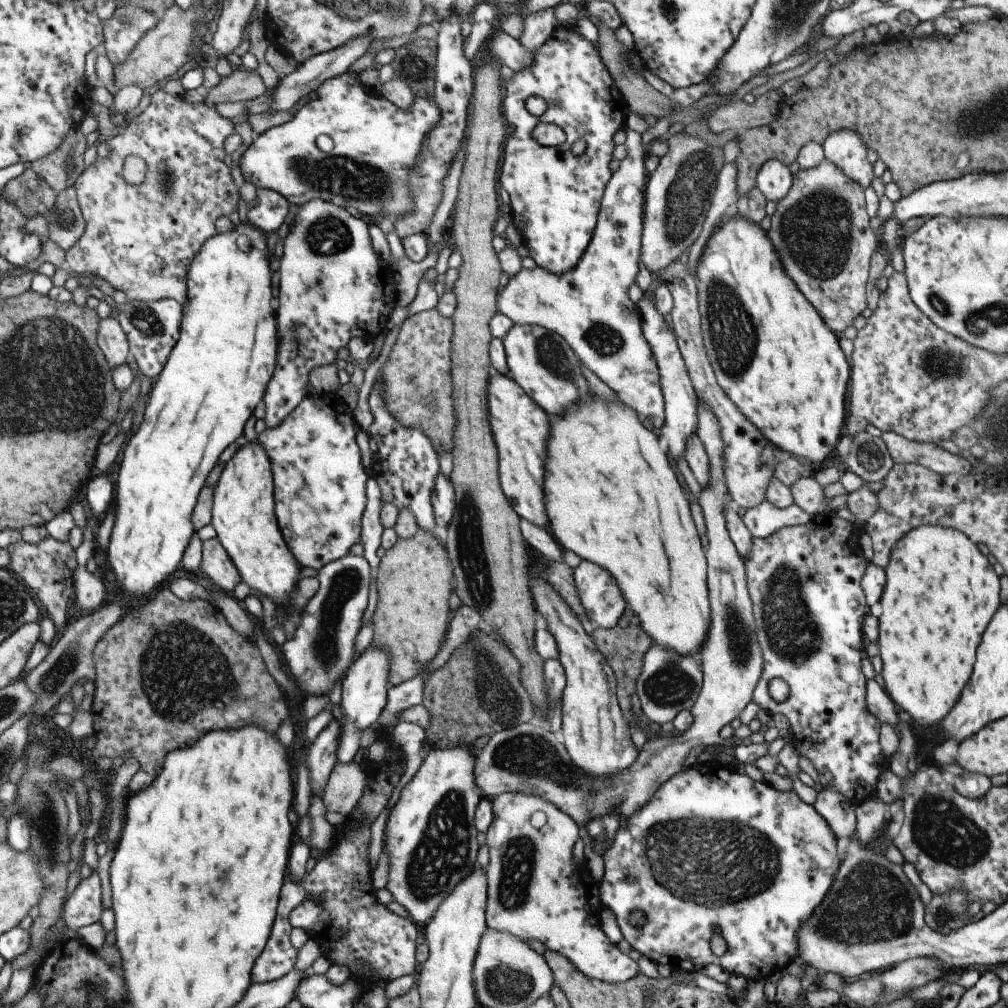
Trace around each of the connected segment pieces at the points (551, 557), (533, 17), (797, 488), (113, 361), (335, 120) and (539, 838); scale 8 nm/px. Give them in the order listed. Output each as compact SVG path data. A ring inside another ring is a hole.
M518 518L517 527L519 527L519 533L521 533L521 537L527 546L541 558L545 558L547 561L564 563L563 554L561 554L547 530L527 522L524 518Z
M552 8L533 12L525 18L523 30L517 42L520 42L521 46L527 48L529 52L531 50L535 52L558 26L557 20L553 18Z
M799 478L793 486L788 488L793 498L793 503L807 514L819 515L828 513L828 501L823 496L822 486L814 478Z
M106 317L99 320L96 330L96 343L109 366L113 369L125 362L128 344L117 320Z
M345 71L335 78L321 82L315 90L315 98L303 104L295 112L292 120L254 135L251 144L240 155L237 166L245 181L253 184L255 188L269 188L278 192L286 198L290 206L307 202L311 196L341 208L355 208L369 223L377 221L381 214L393 219L399 214L409 214L413 210L413 198L407 186L407 174L413 170L417 156L421 154L421 140L427 138L427 132L431 132L437 122L439 122L439 110L433 102L433 95L425 98L414 96L411 106L407 110L401 110L395 108L380 94L378 96L370 94L367 86L359 81L358 74ZM319 134L331 138L333 142L331 152L321 152L315 146L315 138Z
M506 792L498 794L497 796L493 796L490 798L491 810L492 810L492 819L487 827L487 830L484 832L485 834L485 846L487 846L488 850L488 862L485 867L485 876L487 876L487 888L486 888L486 905L485 905L485 922L486 928L491 930L497 930L497 932L503 932L507 934L511 934L511 936L515 936L520 938L523 941L527 940L537 940L537 942L541 942L546 950L550 950L560 954L567 958L571 964L581 972L581 974L585 974L585 976L589 976L589 978L595 978L597 980L601 980L603 982L611 982L615 984L619 984L619 982L625 982L629 980L629 978L633 978L639 974L639 968L637 967L637 963L633 961L627 954L623 954L617 949L617 946L609 941L603 931L600 928L600 918L599 913L603 904L599 900L599 886L596 881L593 880L587 869L585 869L584 877L580 877L579 880L571 880L570 876L575 872L575 864L579 867L583 867L584 861L576 860L572 857L573 844L575 844L575 840L577 837L577 830L575 826L575 822L567 816L564 812L561 812L557 806L554 804L549 804L547 800L543 800L543 798L539 798L539 796L533 796L532 794L513 794L513 792ZM533 812L542 812L543 816L545 816L545 824L541 826L541 828L535 828L535 826L531 826L531 814Z

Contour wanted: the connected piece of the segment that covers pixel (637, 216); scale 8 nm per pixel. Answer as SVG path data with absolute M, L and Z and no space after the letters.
M625 129L627 154L619 161L619 168L611 173L603 191L599 212L596 216L593 236L583 251L577 264L561 274L551 274L539 267L520 268L511 276L507 284L496 293L496 310L507 316L515 324L537 325L557 333L571 347L579 362L591 370L603 384L611 388L616 397L639 417L649 418L649 422L659 429L664 421L664 404L660 391L659 373L655 358L642 333L642 321L638 318L638 306L627 296L627 288L634 283L639 270L639 250L641 250L641 222L643 222L643 191L645 168L643 162L646 151L641 146L641 135Z

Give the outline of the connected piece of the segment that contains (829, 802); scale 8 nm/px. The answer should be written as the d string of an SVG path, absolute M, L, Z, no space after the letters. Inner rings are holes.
M825 786L816 795L815 803L812 804L815 812L819 814L833 832L835 839L850 838L855 832L855 805L845 800L835 788Z

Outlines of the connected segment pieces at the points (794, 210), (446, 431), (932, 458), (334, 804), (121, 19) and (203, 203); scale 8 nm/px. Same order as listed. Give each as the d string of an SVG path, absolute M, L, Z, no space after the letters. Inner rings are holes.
M823 160L813 168L801 168L792 176L787 194L776 202L775 211L770 216L767 236L779 256L779 262L787 276L793 280L797 290L815 308L819 318L831 332L843 332L851 326L853 319L867 306L865 282L869 272L871 254L877 250L878 231L869 226L864 189L847 178L837 166Z
M435 309L409 316L402 322L389 356L379 370L389 414L401 426L419 428L437 453L451 449L451 434L455 428L449 360L452 329L453 318L443 318Z
M891 431L882 432L880 438L895 464L918 464L939 475L967 476L972 472L964 457L951 454L933 442L911 441Z
M336 762L321 794L325 810L340 813L347 818L363 794L365 776L363 768L358 763Z
M121 5L114 8L109 19L102 23L102 44L100 49L107 56L112 66L121 64L131 49L147 30L157 22L157 15L143 10L137 5Z
M159 89L150 95L145 110L131 118L117 136L100 137L95 162L85 167L72 186L85 228L81 238L65 251L68 270L103 278L114 290L123 292L127 301L173 299L177 304L185 304L189 262L203 242L217 234L215 220L237 211L237 186L223 162L223 142L234 133L233 127L231 119L219 116L215 108L202 102L185 102L181 95L171 96ZM131 155L142 158L147 166L145 180L137 186L125 184L121 176L124 160Z

